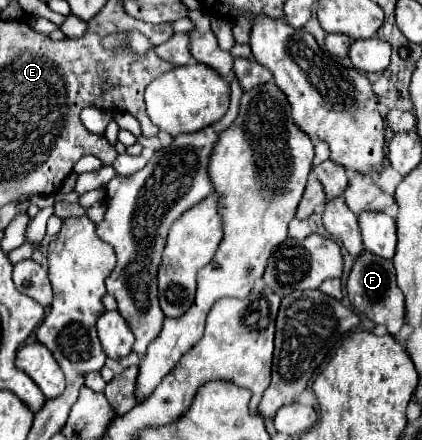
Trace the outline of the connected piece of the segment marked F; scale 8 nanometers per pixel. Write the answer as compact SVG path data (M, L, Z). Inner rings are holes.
M362 251L352 265L348 283L346 283L348 299L352 307L358 313L364 313L370 317L376 325L384 325L390 335L398 335L402 323L404 323L404 293L400 293L400 287L396 285L396 275L394 275L394 263L388 263L388 259L382 259L378 255L372 255L370 251Z

